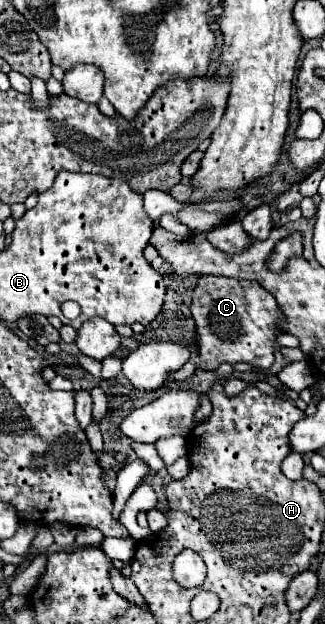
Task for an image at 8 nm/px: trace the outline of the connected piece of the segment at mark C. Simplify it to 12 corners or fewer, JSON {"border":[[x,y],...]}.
{"border":[[201,276],[201,370],[269,368],[283,312],[259,282]]}

